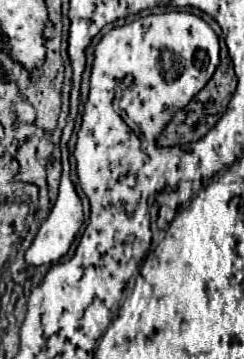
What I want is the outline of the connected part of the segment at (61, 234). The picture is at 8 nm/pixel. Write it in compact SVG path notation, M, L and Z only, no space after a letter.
M63 147L61 151L61 161L63 161L63 175L61 175L61 185L59 185L59 197L53 205L53 209L49 211L47 219L43 221L43 225L39 227L37 231L37 237L35 241L31 243L29 251L25 253L25 261L29 265L49 265L49 263L57 263L71 247L75 235L79 233L81 225L83 225L83 207L81 207L81 201L75 193L75 187L69 179L69 155L67 155L67 147Z

